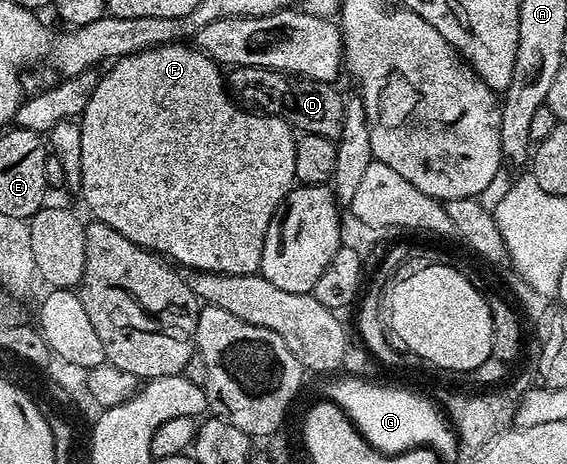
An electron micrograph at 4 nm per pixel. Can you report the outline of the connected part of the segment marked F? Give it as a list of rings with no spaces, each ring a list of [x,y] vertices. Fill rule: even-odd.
[[[190,43],[153,45],[150,49],[140,50],[139,53],[129,53],[126,57],[117,58],[107,69],[110,70],[99,76],[96,87],[84,111],[80,114],[82,127],[80,196],[86,200],[87,207],[94,212],[93,216],[107,224],[108,227],[114,228],[120,235],[126,236],[140,248],[169,259],[183,270],[230,273],[232,276],[245,273],[257,274],[262,268],[262,252],[264,251],[264,239],[268,235],[268,227],[279,216],[286,196],[296,185],[294,179],[296,171],[295,130],[290,128],[287,121],[281,121],[279,117],[267,117],[257,111],[247,111],[237,104],[228,92],[228,85],[218,62],[201,53]]]

